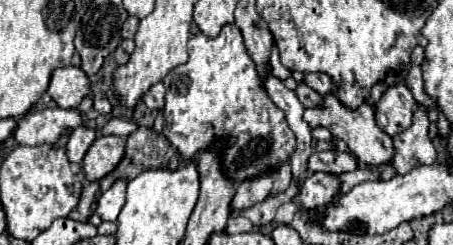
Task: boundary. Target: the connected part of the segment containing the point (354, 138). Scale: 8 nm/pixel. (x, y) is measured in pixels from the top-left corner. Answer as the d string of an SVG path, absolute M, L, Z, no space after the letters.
M327 95L325 107L323 109L305 109L303 119L311 127L317 127L317 125L327 127L333 133L333 137L343 139L349 145L351 153L355 153L355 157L365 165L379 167L379 165L393 161L393 139L375 125L375 111L367 103L363 103L357 109L351 109L351 107L343 105L335 95Z

